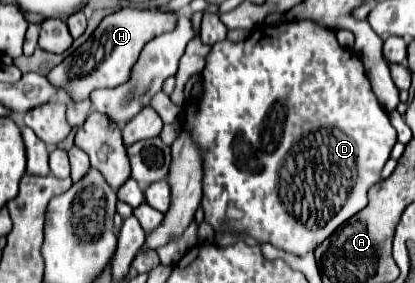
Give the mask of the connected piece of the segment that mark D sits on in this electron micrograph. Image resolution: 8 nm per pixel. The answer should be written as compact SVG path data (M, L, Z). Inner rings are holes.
M287 21L279 25L267 25L267 23L257 25L245 41L215 43L207 55L207 65L201 73L201 79L203 79L201 93L191 101L191 105L185 103L183 107L185 111L183 127L189 129L189 137L201 149L201 161L203 161L201 207L205 211L205 221L217 233L235 229L237 233L247 233L259 243L271 243L277 249L283 249L287 253L301 257L309 251L315 251L315 247L319 247L341 223L351 219L355 213L359 213L367 205L367 191L371 185L381 181L381 169L385 161L389 159L393 145L397 143L397 133L391 127L385 109L377 103L377 97L371 91L361 57L355 51L341 47L337 43L335 31L321 27L313 21Z

